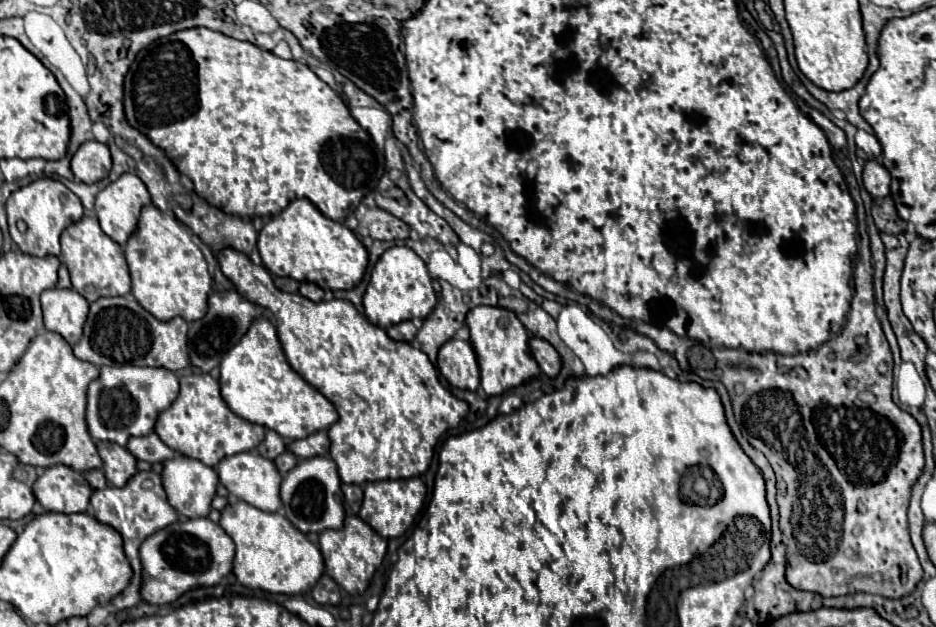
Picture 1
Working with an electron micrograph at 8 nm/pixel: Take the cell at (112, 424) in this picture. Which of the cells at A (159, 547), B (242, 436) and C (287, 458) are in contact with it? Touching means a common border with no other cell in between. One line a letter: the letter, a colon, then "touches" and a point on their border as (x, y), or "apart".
A: apart
B: touches (170, 405)
C: apart

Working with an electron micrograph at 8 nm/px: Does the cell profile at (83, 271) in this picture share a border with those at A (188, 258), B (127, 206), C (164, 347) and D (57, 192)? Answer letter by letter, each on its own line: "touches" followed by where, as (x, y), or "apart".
A: touches (128, 270)
B: touches (106, 233)
C: touches (109, 296)
D: touches (62, 232)

